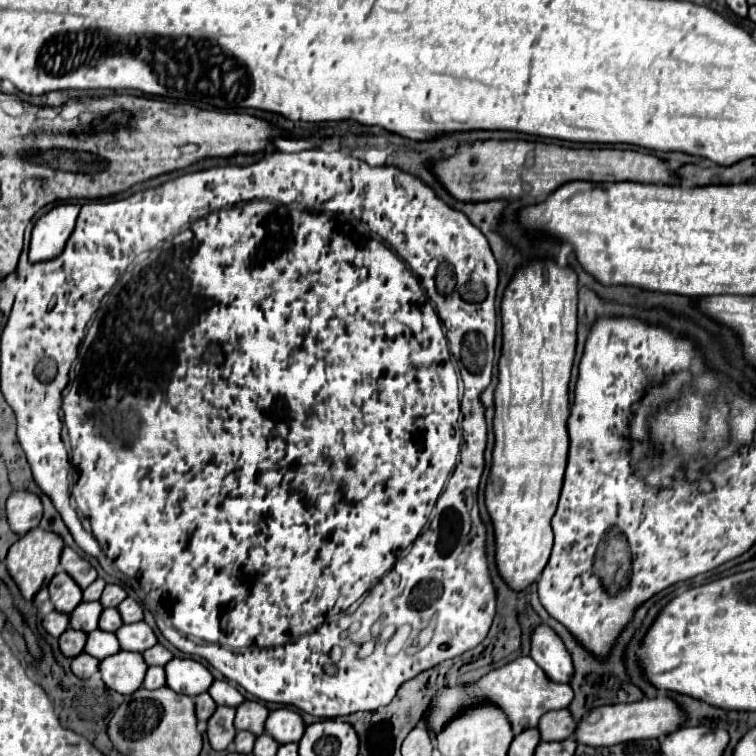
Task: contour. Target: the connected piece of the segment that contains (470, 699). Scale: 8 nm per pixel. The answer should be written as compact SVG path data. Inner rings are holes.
M517 657L515 661L511 661L499 669L489 671L475 685L447 687L441 693L437 693L433 703L431 703L431 705L435 705L435 709L431 713L433 731L437 733L449 719L453 719L467 705L481 703L481 701L499 703L505 709L505 713L509 715L509 719L513 723L513 731L517 735L529 727L537 727L541 715L545 715L547 711L569 707L569 703L573 701L573 689L569 683L555 683L555 681L547 679L545 671L531 657Z

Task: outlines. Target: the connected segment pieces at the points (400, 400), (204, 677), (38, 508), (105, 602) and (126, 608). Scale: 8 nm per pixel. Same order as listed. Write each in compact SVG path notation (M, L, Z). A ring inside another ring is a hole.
M275 149L275 151L269 151L269 153L267 153L267 155L265 155L265 157L263 157L263 159L259 159L259 161L257 161L257 163L251 163L251 165L225 165L225 167L211 167L211 169L203 169L203 171L197 171L197 173L187 173L187 175L181 175L181 177L175 177L175 179L169 179L169 181L167 181L167 183L163 183L163 185L159 185L159 187L149 187L149 189L143 189L143 191L137 191L137 193L133 193L133 195L131 195L131 197L125 197L125 199L121 199L121 201L109 201L109 203L101 203L101 205L97 205L97 203L89 203L89 205L83 205L83 207L81 207L81 213L79 213L79 219L77 219L77 225L75 225L75 231L73 231L73 233L71 233L71 237L69 237L69 241L67 241L67 247L65 247L65 249L63 249L63 251L61 251L61 255L57 255L57 257L55 257L55 259L49 259L49 261L41 261L41 263L33 263L33 265L31 265L31 267L29 267L29 271L27 271L27 279L25 279L25 285L23 285L23 287L21 287L21 289L19 289L19 293L17 293L17 297L15 297L15 303L13 303L13 309L11 309L11 315L9 315L9 321L7 321L7 325L5 325L5 329L3 329L3 333L1 333L1 391L3 391L3 395L5 395L5 399L7 399L7 403L9 403L9 405L11 405L11 407L13 407L13 409L15 409L15 415L17 415L17 439L19 439L19 443L21 443L21 447L23 447L23 451L25 451L25 455L27 455L27 461L29 461L29 465L31 465L31 471L33 471L33 477L35 477L35 481L37 481L37 485L39 485L39 487L41 487L41 489L43 489L43 491L45 491L45 493L47 493L47 495L49 495L49 497L51 497L51 501L53 501L53 505L55 505L55 507L57 507L57 511L59 511L59 513L61 513L61 517L63 517L63 521L65 521L65 525L67 525L67 527L69 527L69 531L71 531L71 535L73 535L73 539L75 539L75 543L77 543L77 545L79 545L79 547L81 547L81 549L83 549L83 551L85 551L85 553L87 553L87 555L93 555L93 557L97 557L97 559L99 559L99 563L101 563L101 565L103 565L103 569L105 569L105 571L107 571L107 573L109 573L109 575L113 575L113 577L121 577L121 579L123 579L123 577L125 577L125 583L129 583L129 585L131 585L131 587L133 587L133 589L135 589L135 591L137 591L137 595L139 595L139 597L141 597L141 601L143 601L143 603L145 603L145 607L149 607L149 609L151 609L151 611L153 611L153 615L155 615L155 621L157 621L157 625L159 625L159 629L161 629L161 633L163 633L163 635L165 635L165 637L167 637L167 639L169 639L169 643L173 643L173 645L175 645L175 647L177 647L177 649L179 649L179 651L183 651L183 653L191 653L191 655L199 655L199 657L203 657L203 659L207 659L207 661L209 661L209 663L211 663L211 665L213 665L213 667L215 667L215 669L217 669L217 671L221 671L221 673L223 673L223 675L225 675L225 677L227 677L227 679L231 679L231 681L235 681L235 683L237 683L237 685L241 685L241 687L243 687L243 689L245 689L245 691L249 691L249 693L251 693L251 695L255 695L255 697L259 697L259 699L261 699L261 701L269 701L269 703L281 703L281 705L293 705L293 707L297 707L297 709L301 709L301 711L305 711L305 713L311 713L311 715L315 715L315 717L325 717L325 719L331 719L331 717L341 717L341 715L351 715L351 713L357 713L357 711L375 711L375 709L379 709L379 707L385 707L385 705L389 705L389 703L391 703L391 701L393 701L393 697L395 697L395 693L397 693L397 689L399 689L399 687L401 687L401 685L403 685L403 683L405 683L405 681L409 681L409 679L413 679L413 677L417 677L417 675L419 675L419 673L421 673L421 671L427 671L427 669L431 669L431 667L437 667L437 665L439 665L439 663L443 663L443 661L447 661L447 659L453 659L453 657L459 657L459 655L461 655L461 653L465 653L465 651L469 651L469 649L473 649L473 647L477 647L477 645L479 645L479 643L481 643L481 641L483 641L483 639L485 639L485 635L487 635L487 631L489 631L489 627L491 627L491 621L493 621L493 617L495 617L495 601L497 601L497 599L495 599L495 587L493 587L493 583L491 583L491 577L489 577L489 571L487 571L487 559L485 559L485 527L483 527L483 523L481 523L481 519L479 519L479 507L477 507L477 499L475 499L475 497L477 497L477 487L479 487L479 479L481 479L481 473L483 473L483 467L485 467L485 459L483 459L483 451L485 451L485 441L487 441L487 425L485 425L485 409L483 409L483 403L481 403L481 397L479 397L479 395L481 395L481 393L483 393L483 391L485 391L485 387L487 387L487 385L489 385L489 381L491 381L491 365L493 365L493 337L495 337L495 323L497 323L497 317L495 317L495 289L497 289L497 281L499 281L499 279L497 279L497 261L495 261L495 257L493 257L493 253L491 253L491 247L490 247L490 246L489 246L489 243L487 243L487 237L485 237L485 235L483 235L483 233L481 233L481 231L479 231L479 229L477 229L477 227L475 227L475 225L473 225L473 223L471 223L471 221L469 221L469 219L467 219L467 215L465 215L465 213L461 213L461 211L457 211L457 209L453 209L453 207L449 207L449 205L447 205L447 203L445 203L445 201L443 201L443 199L439 199L439 197L437 197L437 195L435 195L435 191L433 191L433 189L431 189L431 187L429 187L429 185L427 185L427 183L423 183L423 181L421 181L421 179L417 179L417 177L415 177L415 175L409 175L409 173L405 173L405 171L401 171L401 169L399 169L399 167L393 167L393 165L381 165L381 167L369 167L369 165L367 165L367 163L365 163L365 161L361 161L361 159L357 159L357 157L353 157L353 155L347 155L347 153L341 153L341 151L333 151L333 153L325 153L325 151L321 151L321 149L309 149L309 151L299 151L299 153L283 153L283 151L279 151L279 149ZM283 203L285 203L285 205L291 205L291 203L299 203L299 205L301 205L301 207L303 207L303 209L311 209L311 211L301 211L301 207L285 207L285 205L283 205ZM195 235L197 235L197 251L193 251L193 263L189 263L189 251L191 251L191 249L193 249L193 239L195 239ZM381 239L385 239L385 241L389 241L389 243L391 243L391 247L393 247L393 249L395 249L395 251L397 251L397 255L395 255L395 253L393 253L393 251L391 251L391 249L389 249L389 247L387 247L387 245L385 245L385 243L383 243L383 241L381 241ZM143 251L147 251L147 253L145 253L145 261L143 261L143 259L135 259L135 257L137 257L137 255L139 255L139 253L143 253ZM443 261L447 261L447 263L449 263L449 265L451 265L451 267L453 267L453 271L455 271L455 287L453 287L453 291L449 291L449 293L441 293L441 299L437 299L437 307L439 307L439 317L441 317L441 321L443 321L443 325L445 325L445 329L447 329L447 331L445 331L445 335L447 335L447 341L449 341L449 347L447 347L447 345L445 345L445 337L441 337L441 321L439 321L439 317L437 317L437 313L435 313L435 309L433 309L433 307L431 307L431 303L429 303L429 297L427 297L427 295L425 295L425 289L423 289L423 287L421 287L421 281L419 281L419 277L417 277L417 275L413 275L413 271L409 271L409 267L411 267L411 269L439 269L439 265L441 265L441 263L443 263ZM479 347L483 347L483 349L481 349L481 351L483 351L483 353L479 353L479 355L475 355L475 351L473 351L473 349L479 349ZM449 349L451 349L451 353L453 353L453 355L457 355L457 357L459 357L459 359L461 359L461 361L457 361L457 363L459 363L459 373L461 373L461 379L463 379L463 385L465 385L465 393L463 393L463 399L461 399L461 410L460 410L460 399L459 399L459 391L458 391L458 374L457 374L457 373L456 373L456 370L455 370L455 368L454 368L454 367L453 367L453 365L451 365L451 359L449 359ZM73 359L75 359L75 373L77 373L77 375L73 375L73 379L71 379L71 381L69 381L69 369L71 369L71 363L73 363ZM67 383L69 383L69 393L67 393L67 395L65 395L65 397L63 397L63 401L65 401L65 425L67 425L67 429L69 429L69 441L71 441L71 463L73 463L73 467L75 467L75 473L77 473L77 477L73 477L73 483L71 483L71 481L69 481L69 461L67 461L67 457L65 457L65 459L51 459L51 451L67 451L67 447L65 447L65 443L63 443L63 435L61 435L61 429L63 429L63 427L59 427L59 407L61 407L61 393L63 393L63 389L65 389L65 387L67 387ZM409 543L413 543L413 545L411 545L411 549L409 549L409 551L407 551L407 555L405 555L405 557L401 557L401 559L397 559L397 557L399 557L399 555L401 555L401 553L403 553L403 551L405 551L405 549L407 549L407 547L409 547ZM383 573L387 573L387 605L397 605L397 607L393 607L393 609L401 609L401 607L399 607L399 605L401 605L401 603L399 603L399 599L401 599L401 601L403 601L403 609L423 609L423 611L421 611L421 613L419 613L419 615L421 615L421 617L419 617L419 619L421 619L421 621L419 621L419 623L423 623L423 625L429 625L429 621L431 621L431 617L433 617L433 619L435 619L435 629L433 629L433 637L431 637L431 641L429 641L429 645L427 645L427 647L423 647L423 649L419 649L419 651L415 651L415 653L411 653L411 655L409 655L409 653L405 653L405 651L401 651L401 653L397 653L397 655L395 655L395 657L389 657L389 655L385 655L385 653L383 653L383 649L377 649L377 651L375 651L375 653L373 653L373 655L371 655L371 657L367 657L367 659L363 659L363 661L353 661L353 665L351 665L351 667L341 667L341 665L339 665L339 667L337 667L337 671L335 671L335 667L333 667L333 669L331 669L331 657L329 657L329 653L331 653L331 647L333 647L333 643L339 643L339 637L341 637L341 621L337 621L337 625L333 625L333 627L325 627L325 629L323 629L323 625L327 625L327 623L329 623L329 619L331 619L331 617L335 617L335 615L339 615L339 613L341 613L341 611L345 611L345 609L347 609L347 607L349 607L349 605L351 605L351 603L355 603L355 601L357 601L357 599L359 599L359 597L361 597L361 595L363 595L363 593L365 593L365 591L369 591L369 589L371 589L371 587L373 587L373 585L375 585L375 583L377 583L377 581L379 581L379 579L381 579L381 577L383 577Z
M173 659L169 665L165 665L167 671L167 685L183 695L197 697L205 691L209 691L211 683L215 681L211 671L193 659Z
M15 491L7 501L9 525L15 533L25 535L35 529L43 515L41 499L31 491Z
M107 585L103 595L101 595L101 605L103 607L117 607L125 597L127 597L127 593L125 593L123 587L119 587L119 585Z
M125 599L119 607L119 613L123 617L123 623L137 623L137 621L143 621L143 609L141 605L135 601L135 599Z

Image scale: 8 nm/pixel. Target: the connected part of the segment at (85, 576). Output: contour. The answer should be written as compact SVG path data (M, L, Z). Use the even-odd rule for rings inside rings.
M65 547L61 555L61 569L67 571L77 581L77 585L81 585L81 589L89 587L97 579L95 567L91 567L91 563L71 547Z

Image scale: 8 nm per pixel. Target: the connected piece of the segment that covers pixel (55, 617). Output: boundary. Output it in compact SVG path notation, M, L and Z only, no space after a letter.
M51 611L45 619L43 619L43 627L49 635L59 637L67 627L69 627L69 615L59 613L59 611Z

